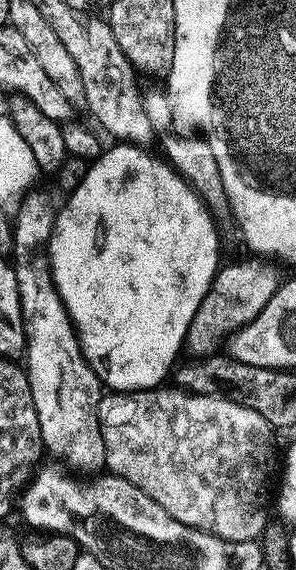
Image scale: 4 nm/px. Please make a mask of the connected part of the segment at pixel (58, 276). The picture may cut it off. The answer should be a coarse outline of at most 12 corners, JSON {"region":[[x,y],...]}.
{"region":[[116,142],[47,257],[112,392],[172,374],[219,271],[216,216]]}

